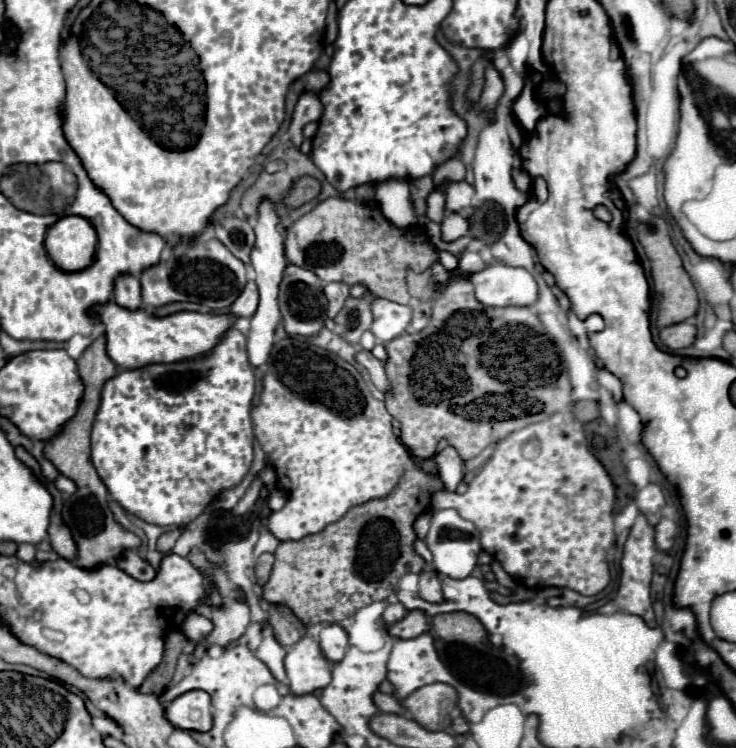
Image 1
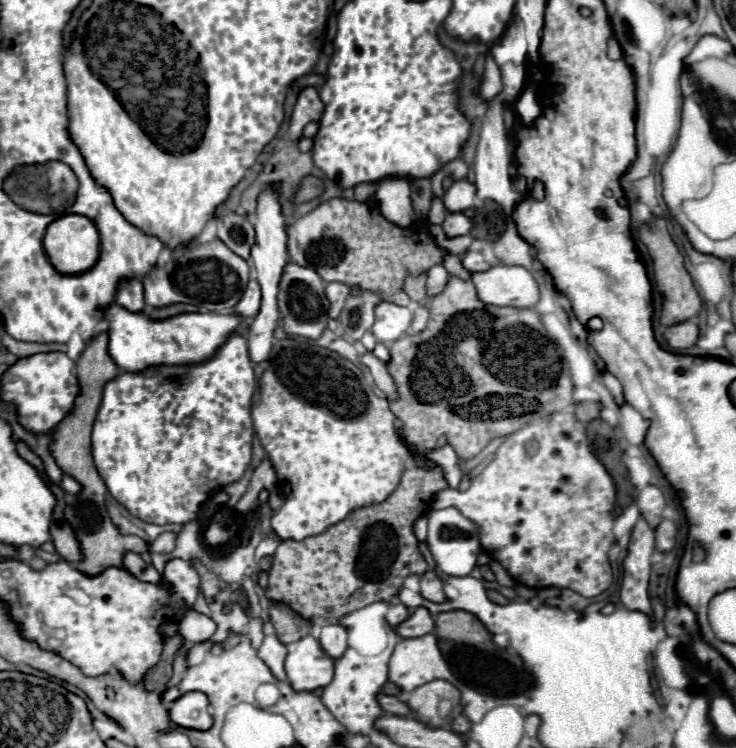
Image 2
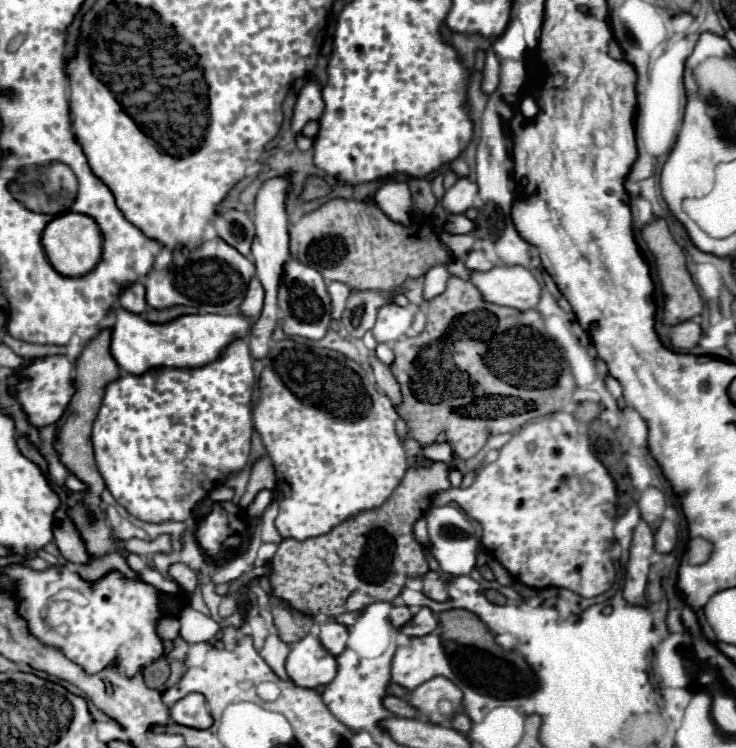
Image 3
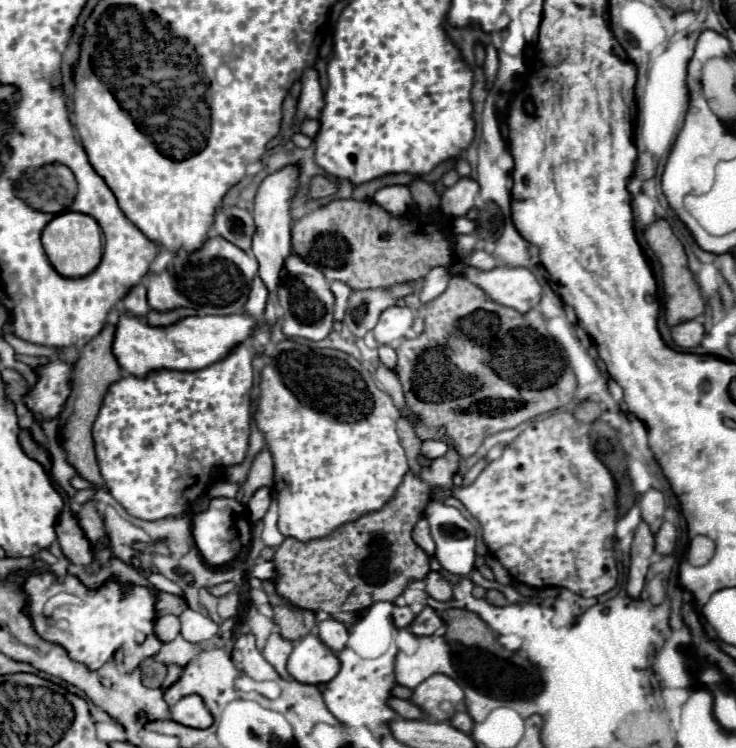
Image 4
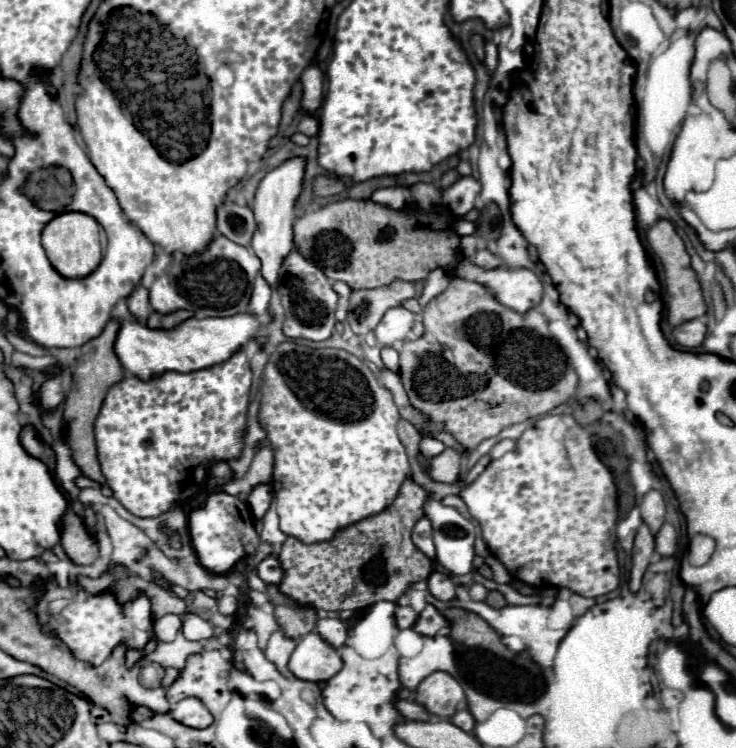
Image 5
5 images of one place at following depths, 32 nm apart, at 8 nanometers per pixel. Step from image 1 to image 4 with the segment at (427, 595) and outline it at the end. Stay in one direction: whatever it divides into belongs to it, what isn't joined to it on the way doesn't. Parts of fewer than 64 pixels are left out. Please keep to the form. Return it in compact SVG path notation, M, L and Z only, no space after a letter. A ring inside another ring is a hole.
M430 572L424 582L426 582L426 592L434 600L450 600L452 598L452 584L440 572Z

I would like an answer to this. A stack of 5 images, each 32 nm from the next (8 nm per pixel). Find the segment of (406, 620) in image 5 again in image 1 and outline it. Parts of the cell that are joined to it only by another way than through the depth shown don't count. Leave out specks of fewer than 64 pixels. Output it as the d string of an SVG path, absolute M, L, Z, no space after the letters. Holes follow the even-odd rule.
M398 602L398 604L388 604L386 612L384 612L384 622L386 624L394 624L394 622L400 622L404 616L406 616L406 608Z

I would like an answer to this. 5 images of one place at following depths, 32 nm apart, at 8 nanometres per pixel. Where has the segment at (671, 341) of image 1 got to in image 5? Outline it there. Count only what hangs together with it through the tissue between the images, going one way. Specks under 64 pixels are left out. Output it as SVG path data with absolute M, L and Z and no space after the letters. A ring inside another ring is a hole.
M690 320L690 322L684 322L682 326L674 328L674 338L678 340L678 344L682 344L684 348L698 348L702 346L704 342L704 336L706 336L706 324L702 320Z

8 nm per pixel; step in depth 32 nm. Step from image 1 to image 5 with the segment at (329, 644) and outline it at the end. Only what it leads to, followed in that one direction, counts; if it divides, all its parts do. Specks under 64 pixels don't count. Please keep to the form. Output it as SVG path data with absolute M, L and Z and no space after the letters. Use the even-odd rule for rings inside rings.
M320 618L316 622L316 630L318 634L328 640L334 648L340 648L346 644L348 632L346 632L346 624L340 618Z

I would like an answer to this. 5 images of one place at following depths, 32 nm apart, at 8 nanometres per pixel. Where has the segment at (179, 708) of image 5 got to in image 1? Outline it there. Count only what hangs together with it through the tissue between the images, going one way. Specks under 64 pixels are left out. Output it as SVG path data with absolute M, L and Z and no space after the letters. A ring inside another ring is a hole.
M192 690L170 702L166 708L166 718L182 730L208 732L212 728L210 696L202 690Z

